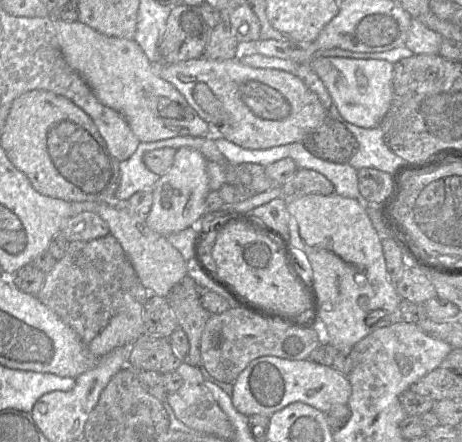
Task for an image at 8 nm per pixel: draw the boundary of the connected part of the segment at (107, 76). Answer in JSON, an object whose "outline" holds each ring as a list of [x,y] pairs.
{"outline":[[[55,19],[55,28],[57,32],[59,45],[61,47],[61,50],[68,65],[74,71],[76,71],[81,76],[81,78],[83,78],[83,80],[90,86],[90,88],[92,89],[92,91],[102,104],[114,109],[125,118],[132,132],[136,135],[136,137],[140,140],[140,142],[155,142],[177,136],[209,137],[214,135],[210,125],[198,116],[197,112],[188,104],[185,97],[171,83],[169,83],[156,73],[155,67],[147,59],[146,55],[144,54],[144,52],[134,39],[128,40],[128,39],[106,36],[100,32],[97,32],[91,27],[83,24],[79,20],[73,22],[66,22],[60,19]]]}

